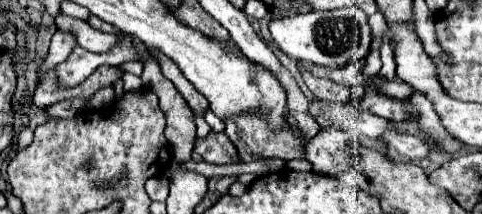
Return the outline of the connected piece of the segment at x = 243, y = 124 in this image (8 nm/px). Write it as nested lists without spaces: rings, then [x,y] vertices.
[[[236,115],[236,119],[224,119],[226,123],[226,135],[228,139],[236,145],[240,161],[250,161],[250,159],[260,159],[260,157],[276,157],[284,161],[292,159],[306,159],[306,145],[308,141],[304,139],[302,131],[288,123],[284,131],[272,131],[268,123],[264,123],[264,115]]]

